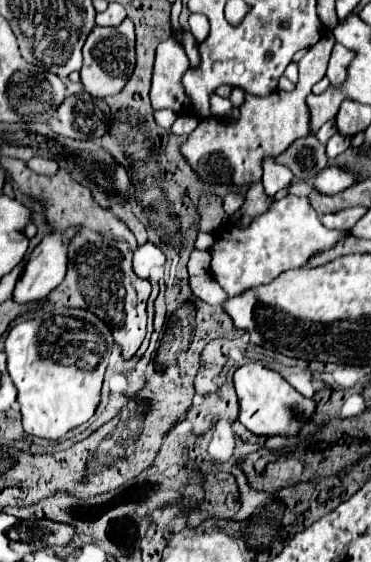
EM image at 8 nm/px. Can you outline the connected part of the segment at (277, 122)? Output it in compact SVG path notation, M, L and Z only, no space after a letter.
M326 31L324 39L320 39L316 47L308 49L308 53L297 63L298 85L292 93L274 91L268 97L248 95L244 105L240 107L240 119L230 125L214 117L202 119L198 123L198 127L190 133L188 141L180 147L180 151L188 159L192 169L200 175L200 179L210 183L234 185L248 185L260 181L264 157L278 157L290 147L290 143L310 135L310 113L306 107L306 97L312 91L312 85L324 77L334 43L336 41L332 39L332 33Z

